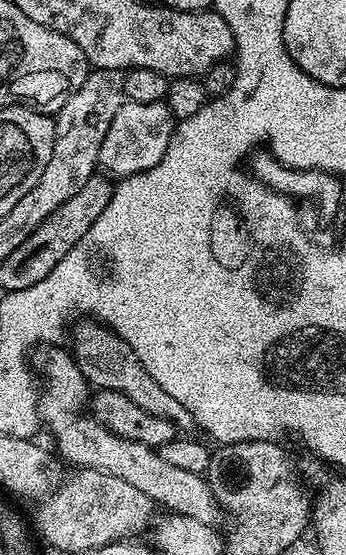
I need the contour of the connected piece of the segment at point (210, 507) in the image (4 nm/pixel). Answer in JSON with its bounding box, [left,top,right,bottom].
[29,347,221,526]

